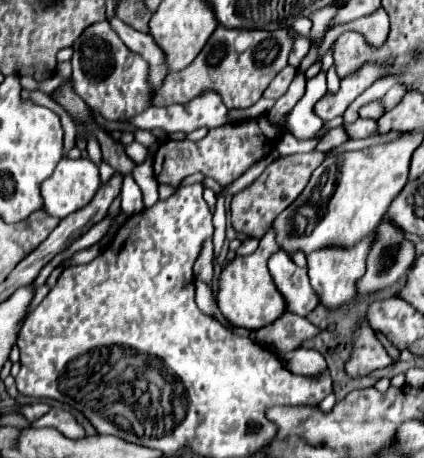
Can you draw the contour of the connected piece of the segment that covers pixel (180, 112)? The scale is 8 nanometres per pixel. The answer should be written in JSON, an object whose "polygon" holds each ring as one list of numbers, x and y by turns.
{"polygon":[[206,90,198,98,186,102,186,106,150,106,148,110,136,115,132,124,138,128,162,128,168,134,172,132,192,132,198,128,216,128,228,122,226,106,222,106,222,98,214,94,214,90]]}

